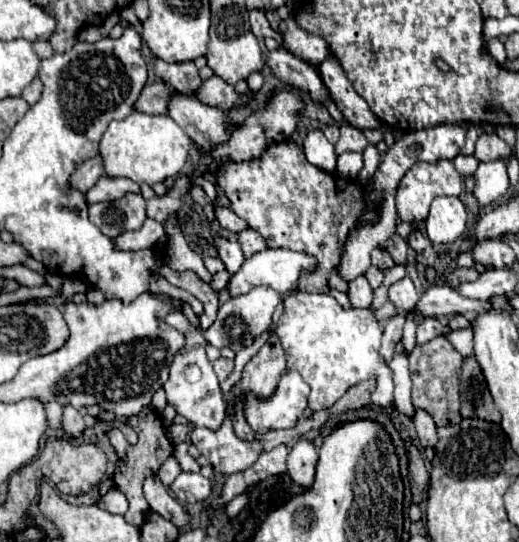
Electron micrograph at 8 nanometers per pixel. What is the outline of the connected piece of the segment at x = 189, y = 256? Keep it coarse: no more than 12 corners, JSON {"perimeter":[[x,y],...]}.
{"perimeter":[[178,218],[168,220],[168,266],[194,270],[204,282],[212,274],[202,256],[180,232]]}

